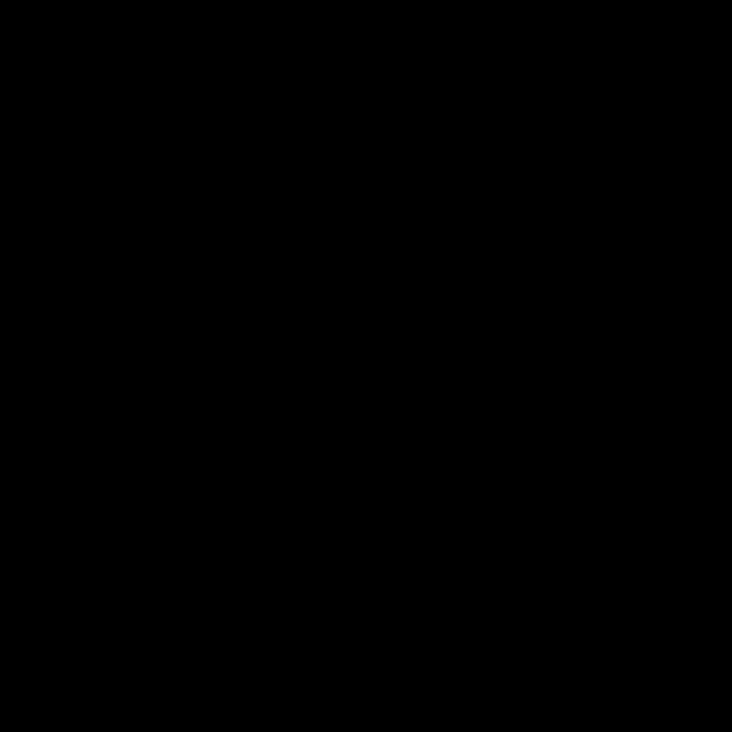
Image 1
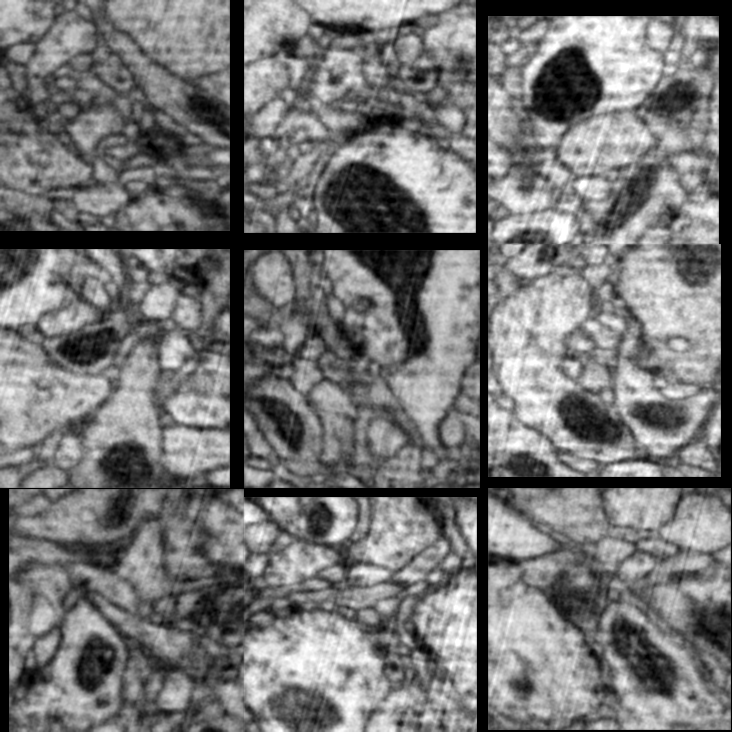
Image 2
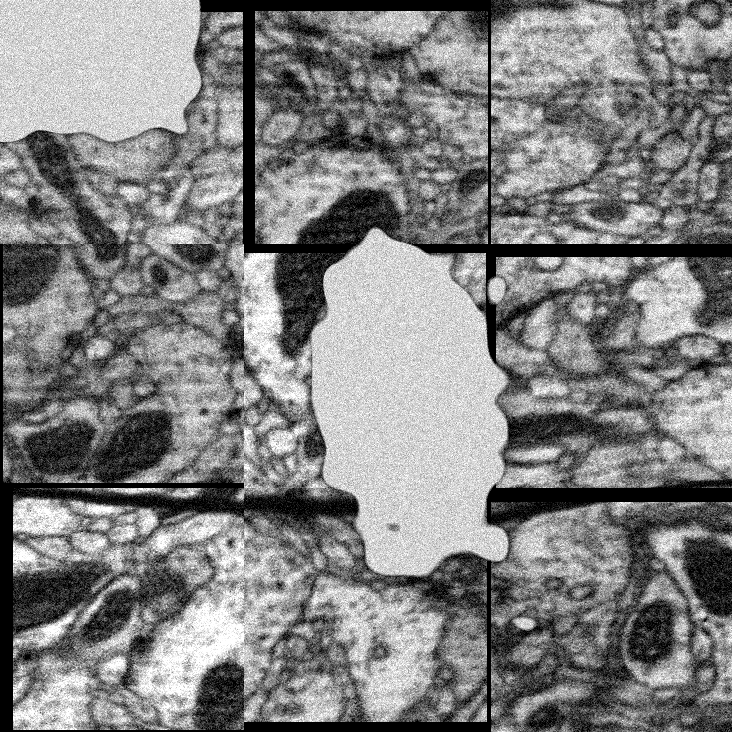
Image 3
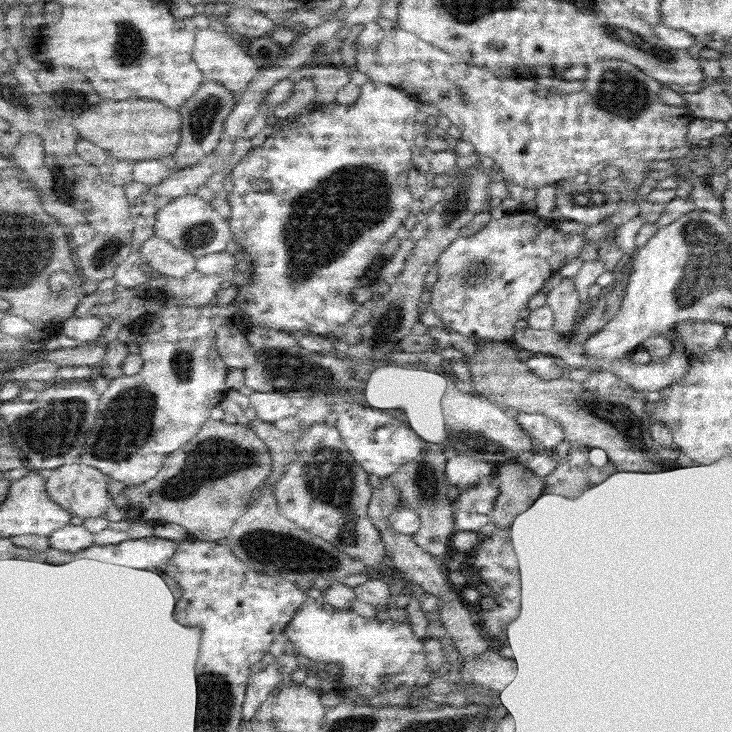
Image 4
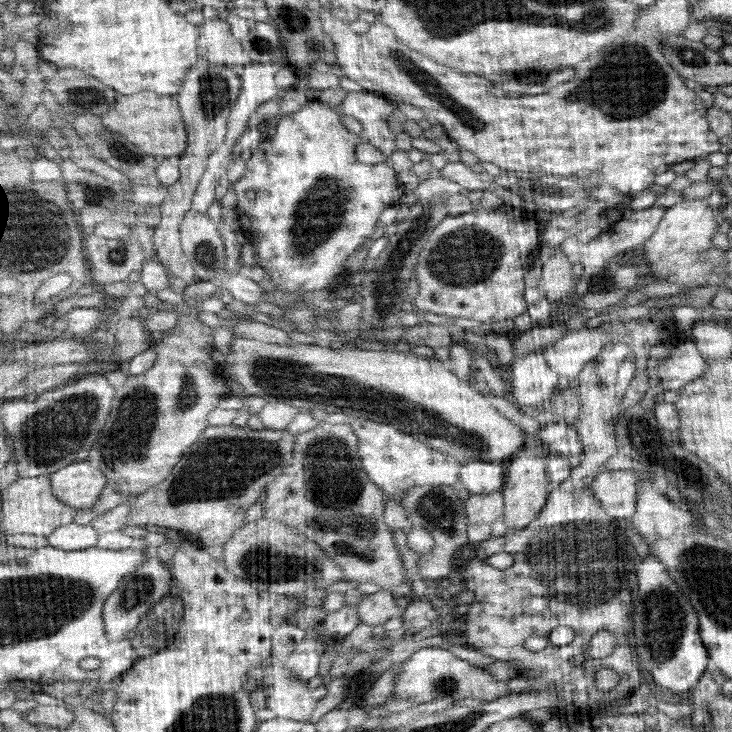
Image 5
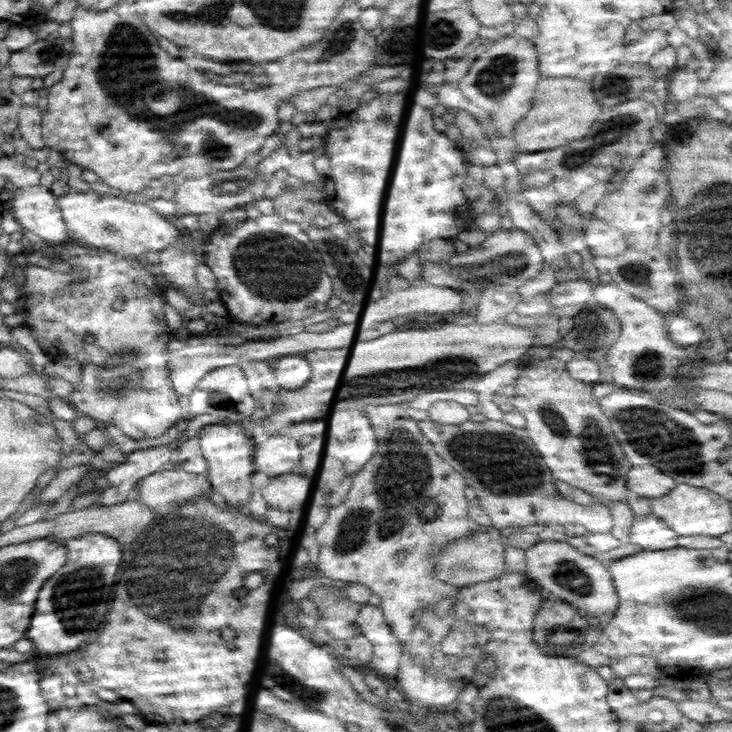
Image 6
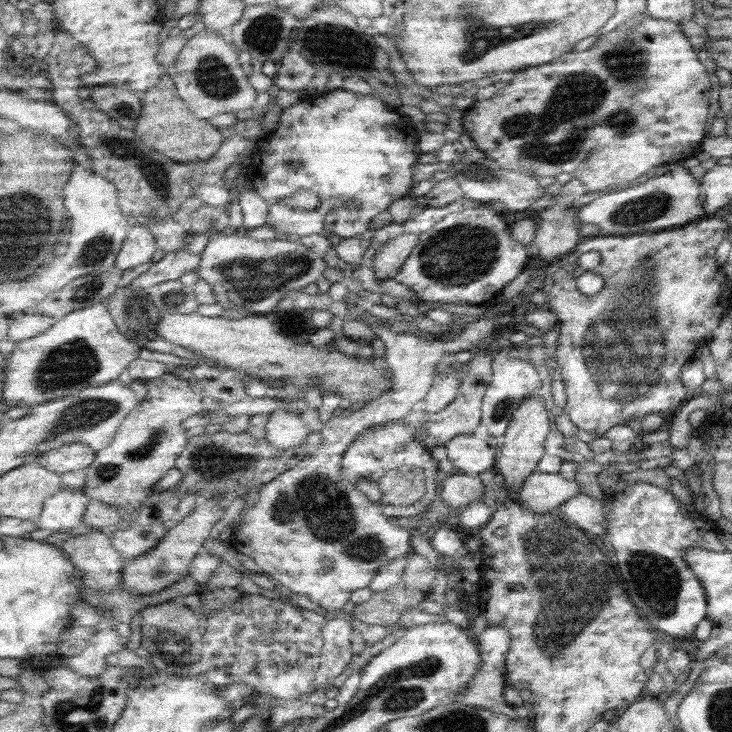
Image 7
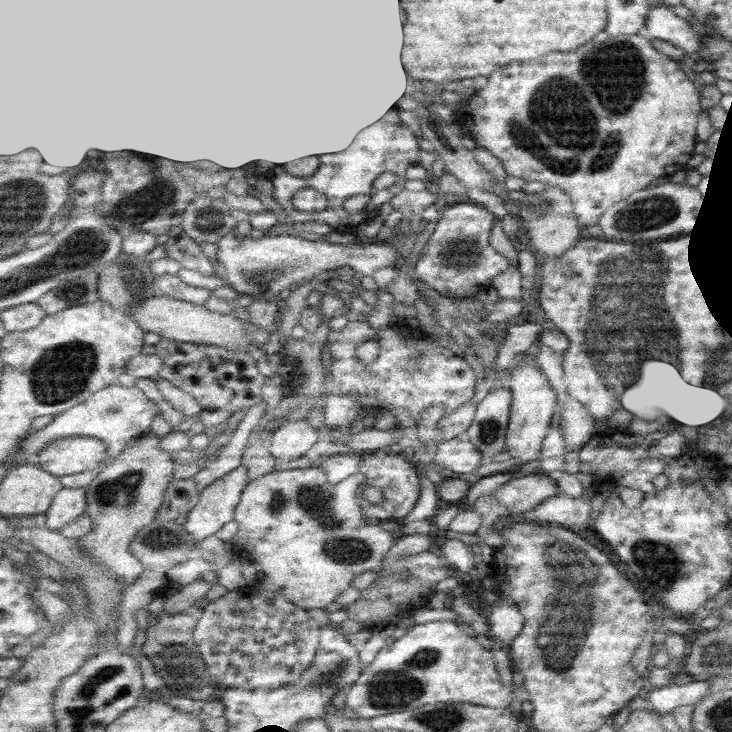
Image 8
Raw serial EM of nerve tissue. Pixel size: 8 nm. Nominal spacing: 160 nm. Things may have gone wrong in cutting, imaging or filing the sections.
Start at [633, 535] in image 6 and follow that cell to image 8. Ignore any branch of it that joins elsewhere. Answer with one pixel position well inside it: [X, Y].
[70, 504]

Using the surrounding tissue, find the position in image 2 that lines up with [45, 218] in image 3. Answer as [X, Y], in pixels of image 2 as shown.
[660, 210]

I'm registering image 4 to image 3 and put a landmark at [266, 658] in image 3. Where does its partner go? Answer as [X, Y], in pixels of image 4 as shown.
[253, 673]

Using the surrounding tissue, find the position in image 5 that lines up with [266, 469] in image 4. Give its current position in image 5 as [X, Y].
[273, 471]

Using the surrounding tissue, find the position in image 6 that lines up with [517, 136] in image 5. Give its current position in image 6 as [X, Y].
[219, 131]

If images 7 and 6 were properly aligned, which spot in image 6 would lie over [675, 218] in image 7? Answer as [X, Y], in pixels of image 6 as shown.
[68, 229]

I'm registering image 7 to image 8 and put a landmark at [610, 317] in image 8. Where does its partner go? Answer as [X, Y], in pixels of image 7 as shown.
[609, 305]

